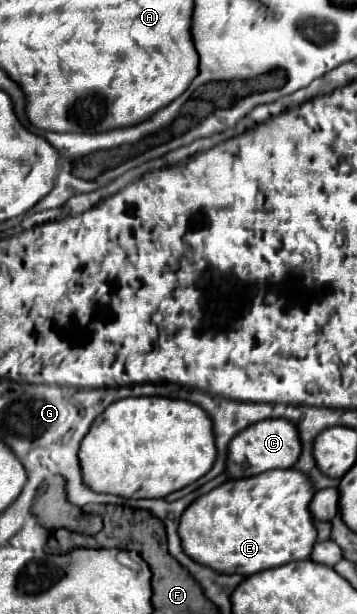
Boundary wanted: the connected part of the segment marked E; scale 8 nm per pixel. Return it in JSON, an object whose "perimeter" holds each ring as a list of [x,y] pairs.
{"perimeter":[[[294,468],[229,480],[197,498],[183,512],[179,524],[183,550],[193,560],[221,574],[241,576],[251,576],[293,560],[307,560],[317,542],[317,530],[309,508],[313,496],[313,482]]]}

